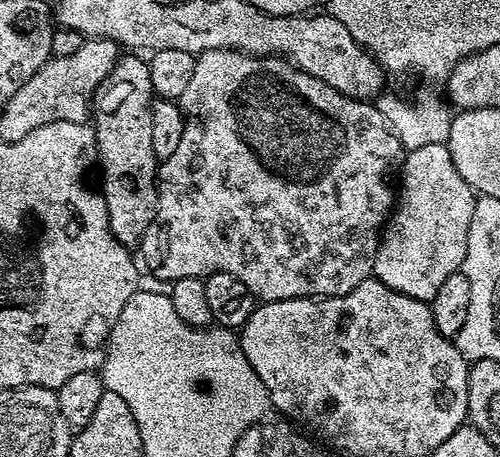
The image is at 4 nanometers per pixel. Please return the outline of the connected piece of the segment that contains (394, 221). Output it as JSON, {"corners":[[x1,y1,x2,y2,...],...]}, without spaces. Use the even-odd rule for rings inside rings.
{"corners":[[445,144,410,148,402,161,396,203,380,233,373,279,384,282,384,286,400,294,408,294,408,298,427,302,431,300,448,274,459,271,466,263,466,257,471,251,468,226,472,226,475,199,474,189,468,186,468,182,464,182,464,178,460,178,460,170,456,170,452,154]]}

